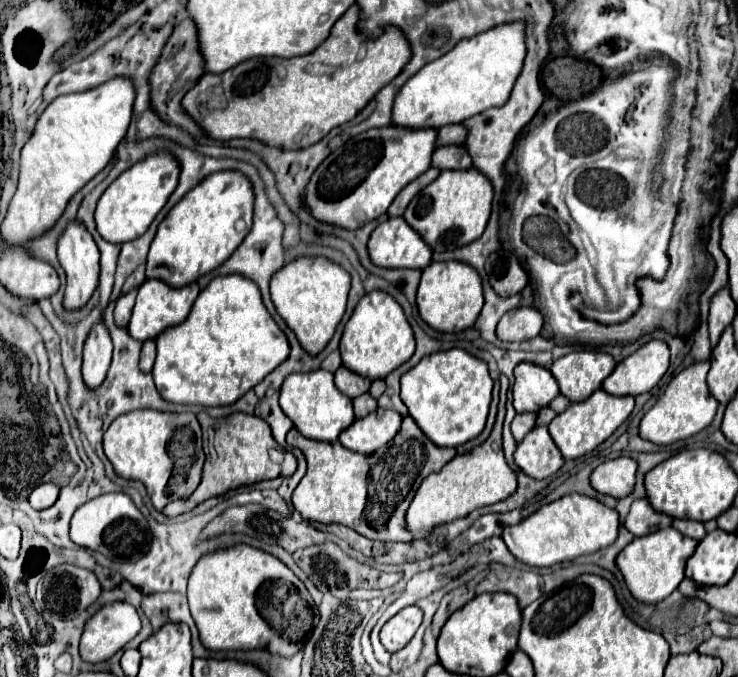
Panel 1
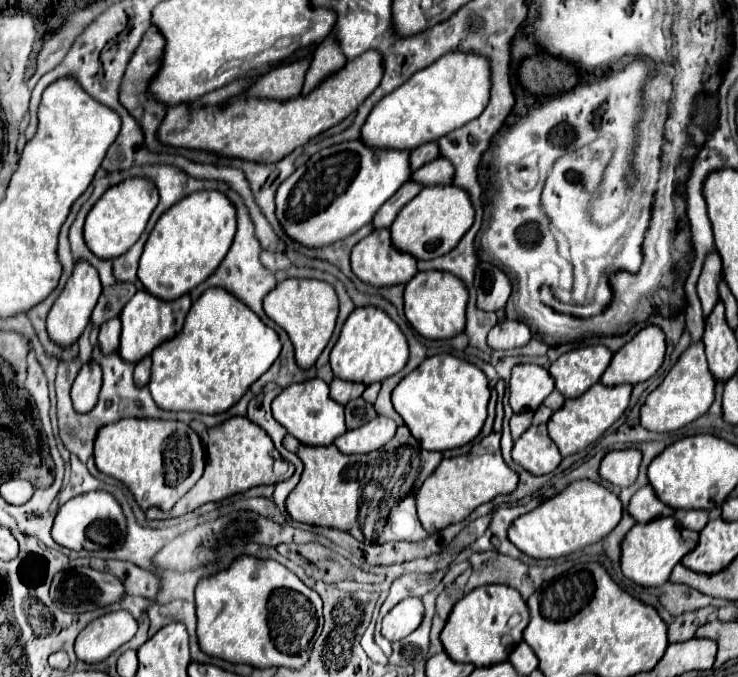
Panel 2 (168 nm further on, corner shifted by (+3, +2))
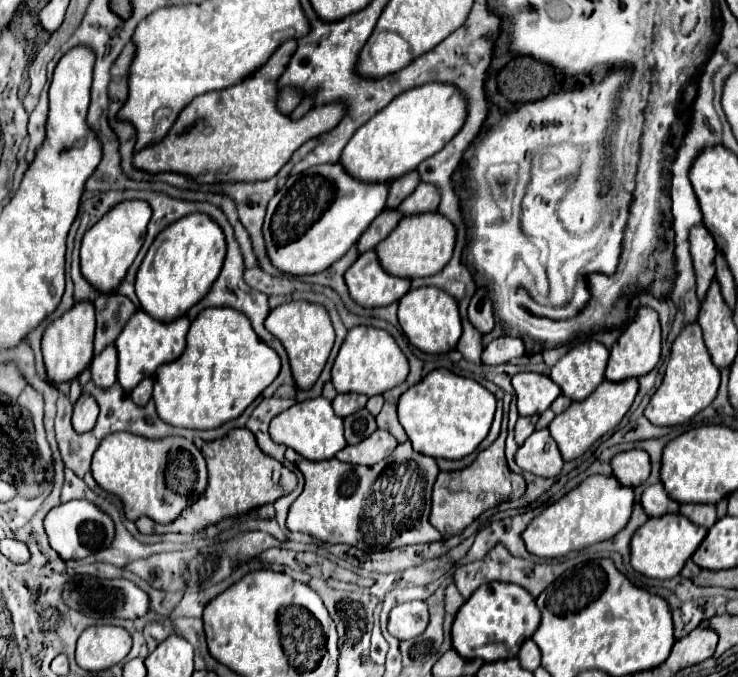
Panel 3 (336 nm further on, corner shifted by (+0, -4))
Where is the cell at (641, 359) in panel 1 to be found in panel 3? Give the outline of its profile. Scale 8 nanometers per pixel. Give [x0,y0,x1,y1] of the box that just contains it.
[606,306,660,382]

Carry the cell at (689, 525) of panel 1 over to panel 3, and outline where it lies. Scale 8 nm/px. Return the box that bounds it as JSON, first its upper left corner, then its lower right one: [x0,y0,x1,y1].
[680,504,718,528]

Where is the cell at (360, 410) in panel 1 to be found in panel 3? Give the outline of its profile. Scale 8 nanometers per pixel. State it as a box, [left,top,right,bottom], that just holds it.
[344,410,376,444]

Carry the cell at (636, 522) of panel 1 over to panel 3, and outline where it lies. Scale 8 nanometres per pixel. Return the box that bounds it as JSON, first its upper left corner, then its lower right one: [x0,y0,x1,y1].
[642,482,678,516]

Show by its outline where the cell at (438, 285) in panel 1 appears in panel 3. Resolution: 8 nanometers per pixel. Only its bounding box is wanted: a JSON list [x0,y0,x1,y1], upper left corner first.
[398,288,460,354]

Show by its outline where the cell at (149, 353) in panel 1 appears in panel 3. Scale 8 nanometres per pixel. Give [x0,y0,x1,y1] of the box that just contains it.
[130,378,152,406]

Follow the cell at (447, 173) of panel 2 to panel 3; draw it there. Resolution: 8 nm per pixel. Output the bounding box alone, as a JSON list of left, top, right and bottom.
[396,184,438,216]

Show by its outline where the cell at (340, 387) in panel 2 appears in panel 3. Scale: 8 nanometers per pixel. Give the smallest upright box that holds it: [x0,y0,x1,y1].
[332,394,368,418]

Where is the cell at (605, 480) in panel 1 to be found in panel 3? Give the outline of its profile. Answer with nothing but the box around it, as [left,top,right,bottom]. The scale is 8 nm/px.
[612,450,650,486]

